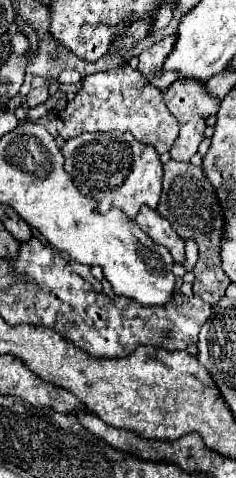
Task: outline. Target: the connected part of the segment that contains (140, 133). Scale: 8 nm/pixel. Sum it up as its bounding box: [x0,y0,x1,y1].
[57,64,179,154]

